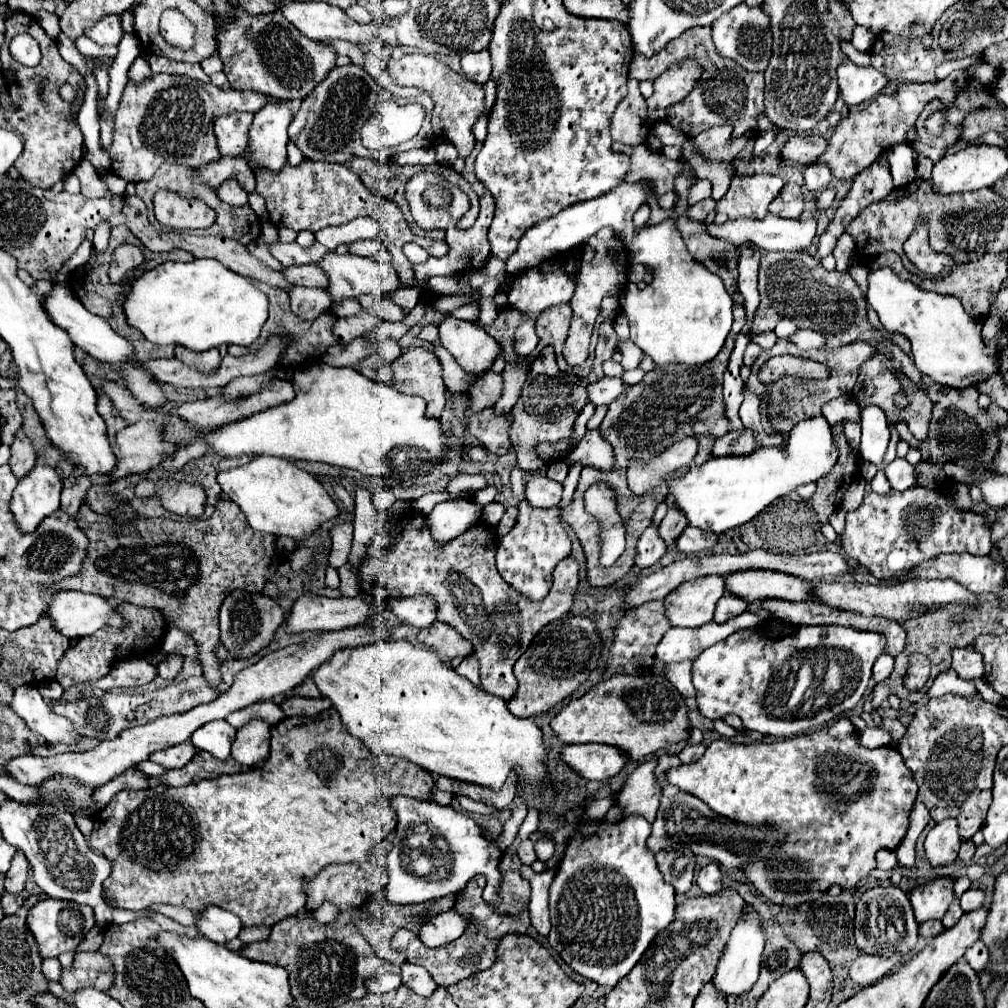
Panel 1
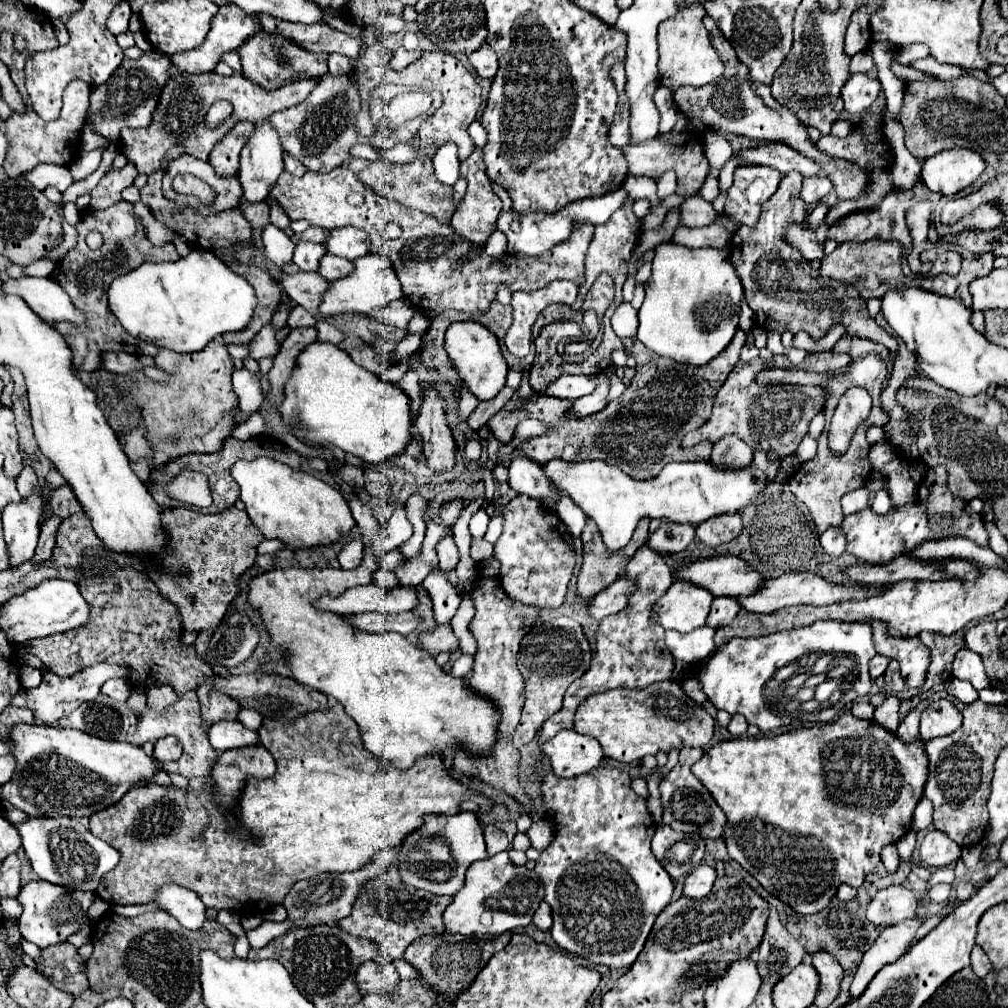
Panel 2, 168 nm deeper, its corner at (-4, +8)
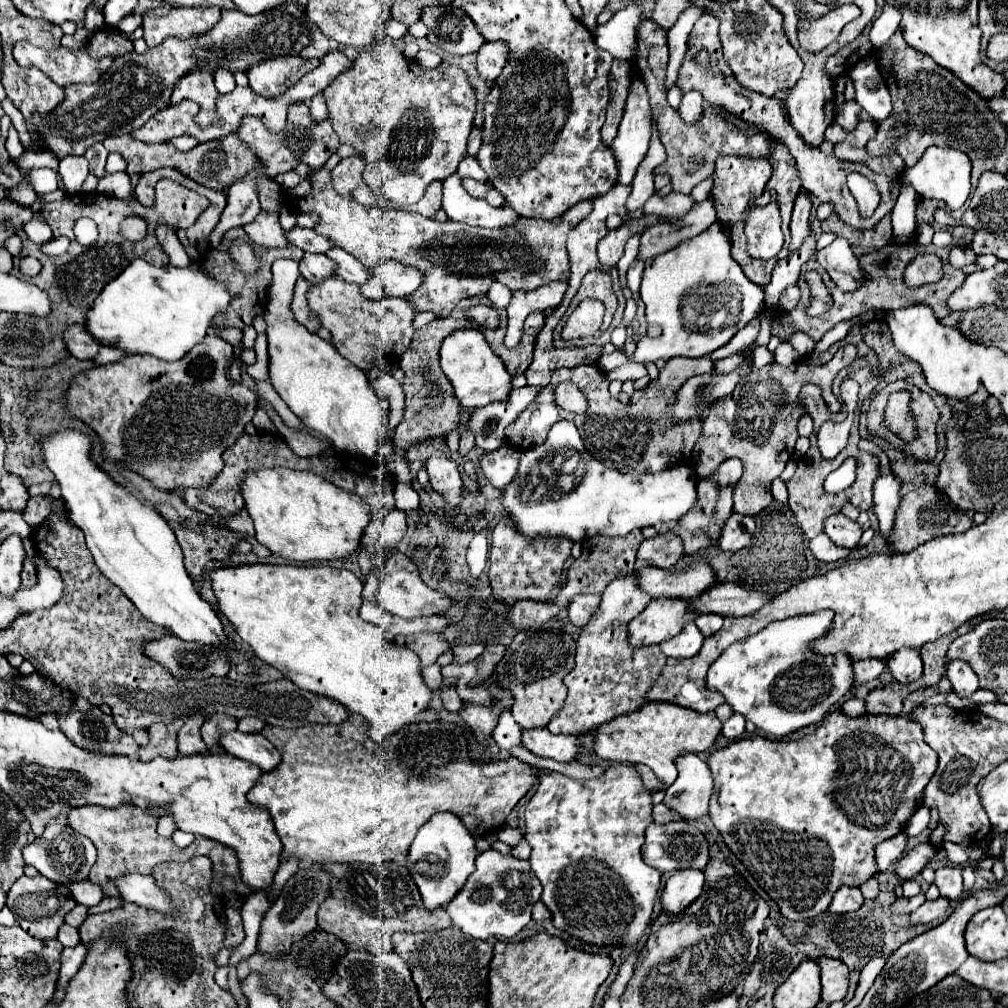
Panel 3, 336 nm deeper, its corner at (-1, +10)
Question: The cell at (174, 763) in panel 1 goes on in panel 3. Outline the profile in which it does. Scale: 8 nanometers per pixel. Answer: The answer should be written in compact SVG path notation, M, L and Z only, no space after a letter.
M172 721L172 723L158 723L148 729L148 743L138 749L140 761L150 761L154 757L166 757L174 759L178 755L178 741L176 735L184 721Z

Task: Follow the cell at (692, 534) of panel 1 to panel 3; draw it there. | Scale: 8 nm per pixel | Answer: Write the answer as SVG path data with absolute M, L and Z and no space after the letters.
M732 513L726 521L726 529L722 529L722 541L718 541L718 547L726 553L736 553L750 545L754 533L756 521L752 517Z

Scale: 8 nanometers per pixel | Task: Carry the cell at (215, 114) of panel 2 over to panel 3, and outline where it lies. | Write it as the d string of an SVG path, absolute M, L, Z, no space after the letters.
M200 67L198 71L188 73L186 77L182 77L182 81L178 81L178 85L174 87L174 93L170 97L170 103L178 105L186 99L196 101L201 108L196 117L196 122L201 127L207 127L218 120L217 113L214 113L216 97L218 97L218 93L214 87L212 73L204 67Z

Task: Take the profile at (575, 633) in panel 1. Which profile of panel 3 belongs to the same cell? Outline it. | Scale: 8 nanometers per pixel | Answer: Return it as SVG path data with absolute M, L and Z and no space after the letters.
M550 629L518 631L512 643L506 647L506 655L496 665L494 675L504 689L512 691L512 717L522 729L546 727L564 705L566 687L562 679L574 667L574 649L576 641L566 631L554 633Z

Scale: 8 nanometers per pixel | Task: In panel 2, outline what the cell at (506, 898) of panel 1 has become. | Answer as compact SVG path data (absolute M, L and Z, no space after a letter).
M503 851L469 867L465 887L453 897L451 905L443 913L445 931L491 939L505 931L527 927L541 901L543 887L535 871L513 865L507 851Z

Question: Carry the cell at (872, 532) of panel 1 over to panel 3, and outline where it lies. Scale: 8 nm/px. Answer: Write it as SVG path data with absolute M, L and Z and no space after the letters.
M836 513L824 521L824 533L830 537L832 543L854 549L862 535L862 529L856 521L850 521L842 513Z

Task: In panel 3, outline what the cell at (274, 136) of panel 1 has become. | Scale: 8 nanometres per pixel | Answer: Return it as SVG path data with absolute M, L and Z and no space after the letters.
M262 163L254 173L250 173L250 177L246 177L246 181L238 181L226 191L226 197L228 197L226 209L222 211L220 223L216 225L214 233L210 235L212 247L218 245L218 241L222 239L222 233L226 233L232 227L244 227L246 223L252 223L260 213L260 203L258 203L256 185L254 185L258 173L264 173Z

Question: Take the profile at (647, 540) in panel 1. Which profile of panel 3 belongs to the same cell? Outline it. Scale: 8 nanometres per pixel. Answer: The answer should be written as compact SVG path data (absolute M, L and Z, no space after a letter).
M634 575L612 581L602 593L602 601L588 625L582 627L580 637L576 639L574 669L564 677L568 687L568 697L564 707L550 721L548 729L552 733L580 735L598 729L598 723L608 723L618 715L632 713L642 707L642 697L646 697L654 679L666 663L664 653L658 645L646 649L630 649L626 643L626 625L650 603L650 597L638 589Z

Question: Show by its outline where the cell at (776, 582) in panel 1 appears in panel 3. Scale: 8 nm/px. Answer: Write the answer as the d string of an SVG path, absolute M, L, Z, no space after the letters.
M696 561L684 571L664 571L644 565L636 567L634 575L640 589L652 599L698 597L698 593L704 593L712 583L716 583L716 573L706 561Z

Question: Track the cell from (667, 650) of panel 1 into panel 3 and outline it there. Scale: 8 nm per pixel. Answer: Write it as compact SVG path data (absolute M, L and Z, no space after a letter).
M688 621L688 623L682 627L682 631L680 631L676 637L672 637L670 641L664 641L664 643L660 645L660 649L662 649L662 653L664 653L666 657L686 659L686 657L694 657L694 655L700 651L702 641L704 641L704 637L702 637L702 633L698 631L698 627L694 625L694 621Z

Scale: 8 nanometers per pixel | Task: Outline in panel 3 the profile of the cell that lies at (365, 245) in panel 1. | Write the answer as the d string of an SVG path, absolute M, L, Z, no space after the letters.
M298 225L284 231L284 235L286 235L286 241L290 245L300 247L302 251L308 251L308 253L326 253L330 247L334 247L332 241L326 241L314 229L302 229Z

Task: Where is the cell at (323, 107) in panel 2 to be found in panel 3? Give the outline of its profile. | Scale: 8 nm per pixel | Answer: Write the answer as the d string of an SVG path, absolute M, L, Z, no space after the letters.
M294 103L288 107L286 131L282 131L278 137L274 137L272 133L266 133L264 125L256 117L244 117L240 121L240 127L236 129L236 135L264 163L266 175L270 179L294 169L300 163L300 157L306 157L306 165L310 165L312 169L320 169L326 163L326 159L340 147L338 137L334 137L334 131L328 119L322 123L314 123L310 119L310 109L306 105L294 105Z

